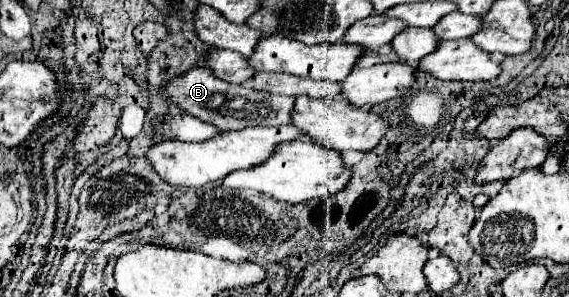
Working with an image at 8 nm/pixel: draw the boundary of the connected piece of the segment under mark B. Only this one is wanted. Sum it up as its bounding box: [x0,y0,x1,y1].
[163,69,295,131]

